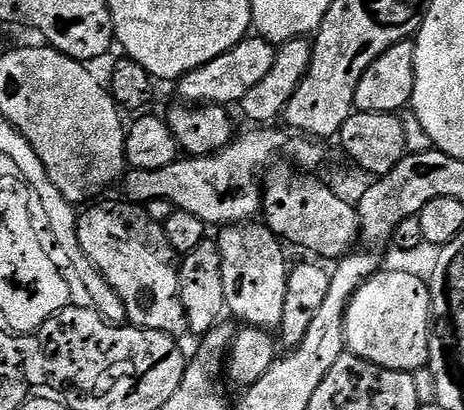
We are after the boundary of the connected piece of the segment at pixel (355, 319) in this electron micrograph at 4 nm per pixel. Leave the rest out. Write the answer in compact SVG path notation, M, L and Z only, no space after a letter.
M381 269L357 289L345 313L347 351L370 363L412 373L429 363L431 288L428 280L411 271Z

